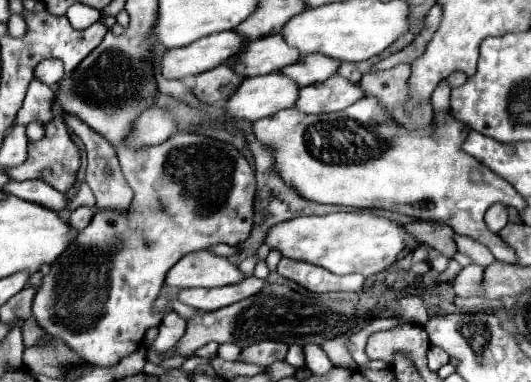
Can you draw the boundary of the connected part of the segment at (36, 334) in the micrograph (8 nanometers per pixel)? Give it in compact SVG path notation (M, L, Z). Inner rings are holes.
M28 319L28 321L24 323L22 333L24 333L24 345L26 345L26 347L34 345L34 343L44 335L44 331L34 323L34 319Z

